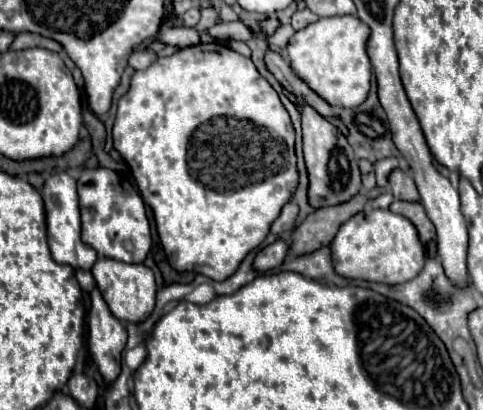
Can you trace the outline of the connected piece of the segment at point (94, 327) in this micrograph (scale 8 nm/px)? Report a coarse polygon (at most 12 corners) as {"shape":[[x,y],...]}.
{"shape":[[90,292],[88,348],[106,382],[120,374],[126,328]]}

